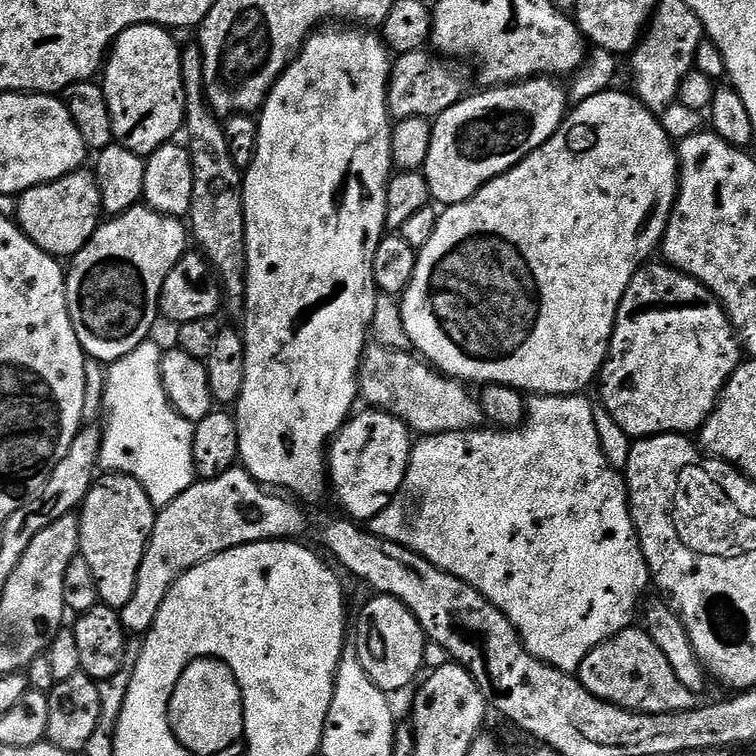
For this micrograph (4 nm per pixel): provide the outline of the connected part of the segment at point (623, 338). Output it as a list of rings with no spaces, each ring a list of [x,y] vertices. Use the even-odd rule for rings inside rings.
[[[649,262],[639,268],[626,286],[626,294],[616,311],[616,325],[612,331],[612,340],[608,343],[608,357],[604,360],[604,366],[598,377],[598,389],[600,388],[600,400],[604,403],[606,411],[612,415],[612,420],[631,438],[643,438],[645,436],[663,436],[665,434],[692,434],[708,421],[708,415],[716,409],[716,403],[720,401],[720,395],[724,384],[734,374],[734,370],[742,363],[742,349],[740,341],[736,339],[736,331],[732,329],[732,323],[728,321],[724,307],[716,301],[716,296],[705,284],[699,284],[693,276],[687,276],[685,272],[679,272],[677,268],[667,263]]]

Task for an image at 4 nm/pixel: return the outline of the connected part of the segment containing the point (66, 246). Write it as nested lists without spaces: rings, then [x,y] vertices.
[[[88,170],[71,172],[49,184],[39,184],[20,193],[14,216],[20,229],[43,252],[57,258],[75,256],[84,249],[86,242],[90,242],[102,223],[102,194],[95,175]]]

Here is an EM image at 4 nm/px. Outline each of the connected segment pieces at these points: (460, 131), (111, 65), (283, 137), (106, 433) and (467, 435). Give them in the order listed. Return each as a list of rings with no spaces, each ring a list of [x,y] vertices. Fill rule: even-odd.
[[[534,76],[530,80],[522,80],[515,84],[488,86],[477,96],[465,95],[450,110],[435,117],[430,138],[430,154],[426,154],[423,166],[424,177],[430,186],[432,200],[437,205],[447,206],[461,204],[470,199],[484,184],[509,172],[514,165],[522,162],[534,150],[538,150],[554,135],[564,121],[570,108],[569,93],[565,85],[547,76]]]
[[[136,24],[116,39],[102,68],[102,87],[110,106],[115,143],[145,158],[184,127],[184,92],[180,69],[181,45],[167,28]]]
[[[324,26],[313,32],[304,41],[304,46],[300,49],[300,53],[292,57],[291,62],[288,63],[288,69],[276,79],[276,84],[270,90],[270,94],[264,99],[264,107],[258,113],[258,119],[260,121],[258,150],[254,154],[254,162],[243,173],[244,225],[246,226],[246,250],[248,251],[248,285],[246,286],[246,294],[244,295],[244,311],[242,313],[242,319],[244,319],[242,335],[244,338],[244,353],[246,354],[246,382],[242,382],[242,394],[237,398],[234,405],[234,415],[236,425],[238,426],[238,438],[240,439],[240,460],[242,461],[243,467],[247,468],[249,474],[258,483],[272,490],[283,490],[285,493],[291,494],[293,497],[299,498],[304,502],[309,502],[308,500],[320,500],[323,498],[324,492],[326,496],[326,493],[329,491],[330,481],[328,478],[328,461],[326,459],[328,446],[332,443],[332,439],[340,433],[340,429],[348,423],[350,417],[353,415],[354,409],[357,407],[355,404],[358,404],[358,397],[360,395],[360,359],[364,356],[364,349],[370,340],[370,329],[372,319],[374,318],[376,297],[378,295],[378,289],[374,282],[374,250],[378,250],[380,241],[386,235],[384,226],[386,222],[386,190],[388,189],[388,181],[394,175],[394,165],[392,162],[392,125],[394,121],[388,115],[388,75],[392,73],[393,57],[390,55],[388,45],[384,43],[383,39],[377,33],[375,36],[372,32],[375,31],[361,30],[356,26]]]
[[[149,338],[130,354],[107,365],[104,381],[103,411],[108,417],[102,423],[99,467],[105,473],[121,472],[137,480],[146,490],[153,508],[165,508],[178,494],[196,483],[194,466],[194,425],[166,398],[162,386],[160,358],[162,348]]]
[[[533,395],[527,401],[528,415],[518,428],[497,430],[492,426],[481,426],[470,432],[447,432],[433,436],[420,436],[412,445],[410,462],[404,479],[403,495],[392,501],[382,514],[367,521],[368,531],[378,538],[389,540],[395,544],[417,552],[426,558],[438,570],[466,582],[471,588],[477,588],[484,597],[506,618],[520,635],[520,641],[543,664],[554,666],[569,674],[579,673],[582,662],[590,650],[597,648],[604,640],[609,640],[623,628],[633,623],[632,611],[640,600],[640,595],[650,588],[648,563],[640,549],[640,540],[636,536],[636,523],[632,520],[632,510],[628,503],[628,486],[619,471],[612,469],[608,456],[604,453],[604,444],[600,441],[600,428],[596,425],[596,412],[587,400],[587,395],[574,396],[538,396]]]

